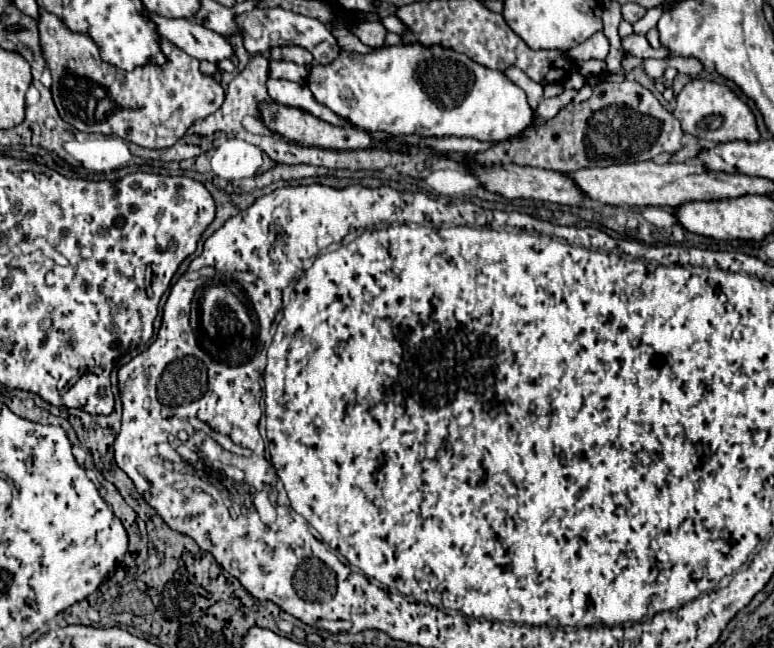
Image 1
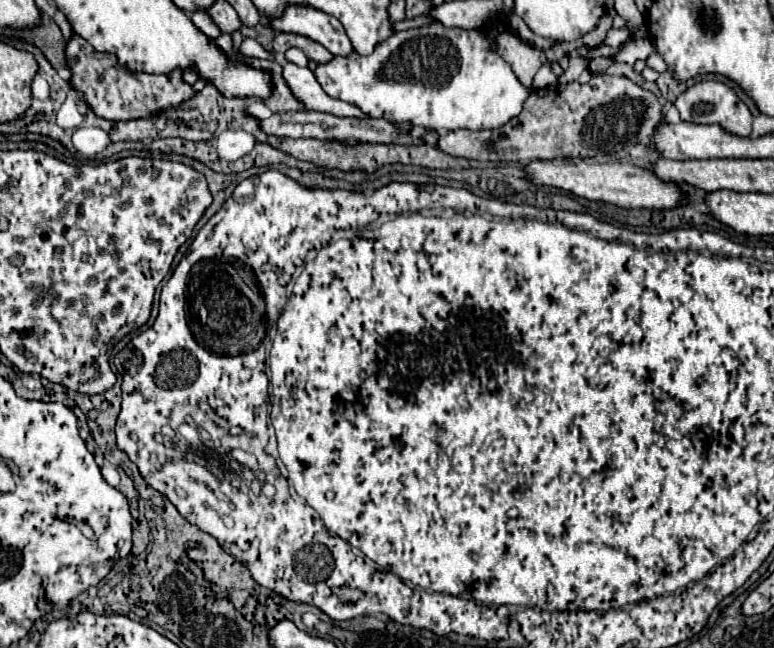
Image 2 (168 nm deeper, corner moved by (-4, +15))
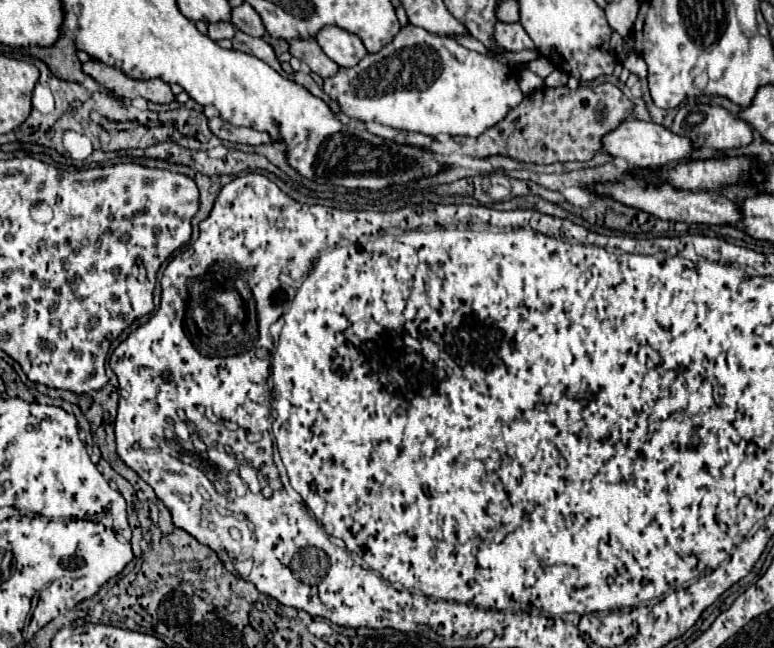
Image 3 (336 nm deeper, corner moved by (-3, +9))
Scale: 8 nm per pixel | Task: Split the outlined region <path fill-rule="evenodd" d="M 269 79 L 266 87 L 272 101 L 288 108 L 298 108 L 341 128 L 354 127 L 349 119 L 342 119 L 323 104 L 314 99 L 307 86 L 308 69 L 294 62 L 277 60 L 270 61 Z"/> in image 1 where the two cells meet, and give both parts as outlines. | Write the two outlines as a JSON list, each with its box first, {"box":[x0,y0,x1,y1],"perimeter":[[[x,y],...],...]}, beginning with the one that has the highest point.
[{"box":[269,60,308,83],"perimeter":[[[277,60],[270,61],[269,77],[274,79],[290,80],[290,82],[306,83],[308,69],[294,62]]]},{"box":[266,78,354,128],"perimeter":[[[269,78],[266,84],[267,91],[272,101],[283,104],[288,108],[298,108],[324,120],[329,124],[337,125],[341,128],[354,127],[349,119],[342,119],[338,114],[334,114],[323,104],[314,99],[313,93],[309,91],[307,83],[290,82],[290,80]]]}]

